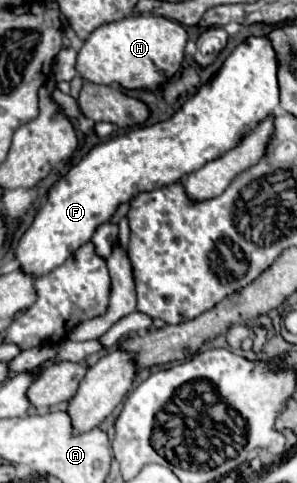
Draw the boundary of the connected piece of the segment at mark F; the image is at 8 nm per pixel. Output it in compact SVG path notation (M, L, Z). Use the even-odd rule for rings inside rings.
M249 37L231 51L223 67L219 69L219 73L205 87L201 87L171 119L155 123L155 125L131 129L125 135L119 135L101 145L95 145L87 157L83 157L77 165L73 165L67 171L67 175L63 175L51 187L47 203L39 209L33 225L21 237L19 247L17 247L17 259L21 261L21 269L25 273L31 273L33 277L53 271L55 267L65 263L81 245L89 243L95 229L111 221L119 205L129 203L139 193L153 191L169 183L177 183L187 173L197 171L207 161L213 161L219 155L223 155L227 149L233 149L261 119L271 115L275 107L279 105L277 69L279 69L279 61L271 45L271 39Z

